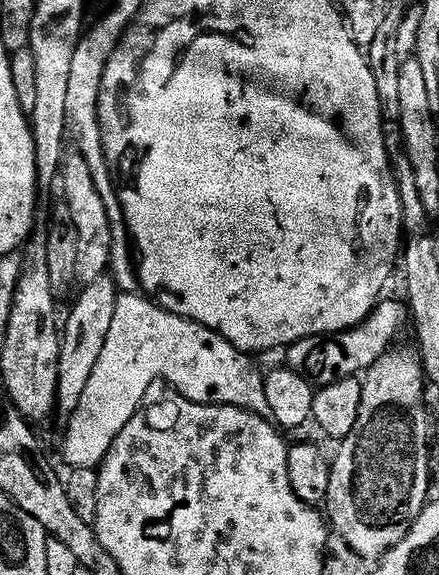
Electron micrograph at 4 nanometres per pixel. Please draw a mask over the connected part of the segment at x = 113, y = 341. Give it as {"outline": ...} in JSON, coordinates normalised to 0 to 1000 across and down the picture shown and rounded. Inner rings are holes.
{"outline":[[[319,508],[276,510],[226,631],[198,659],[198,680],[189,680],[175,713],[155,727],[150,805],[166,816],[221,816],[271,750],[321,710],[335,673],[364,663],[456,704],[515,704],[610,727],[604,657],[576,628],[569,616],[517,597],[492,572],[383,544]]]}

